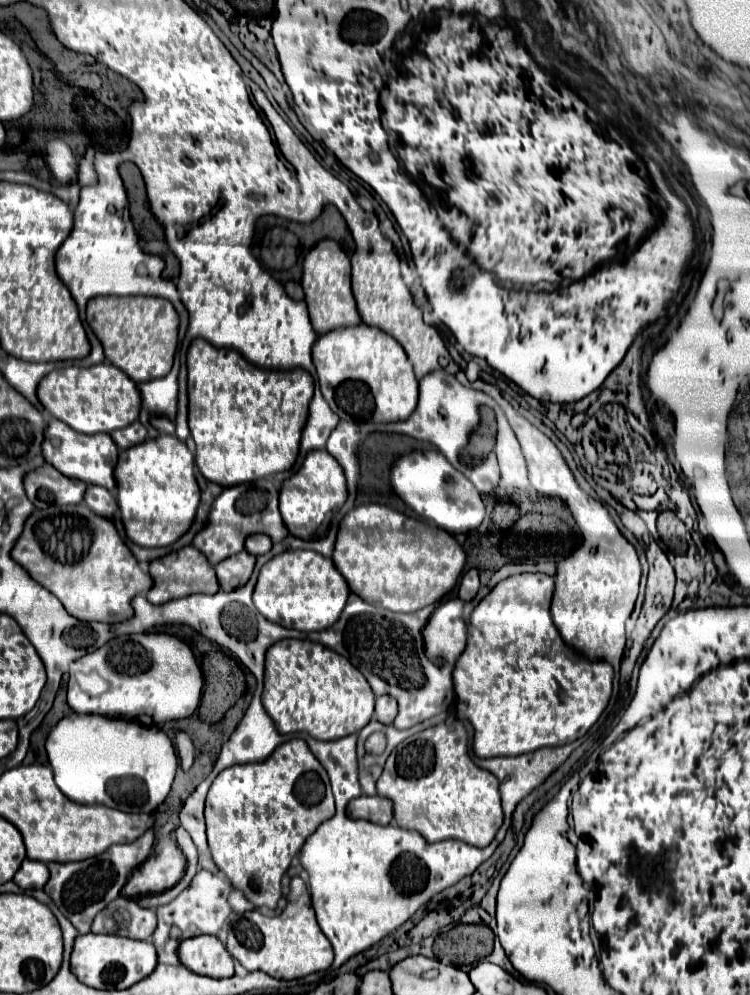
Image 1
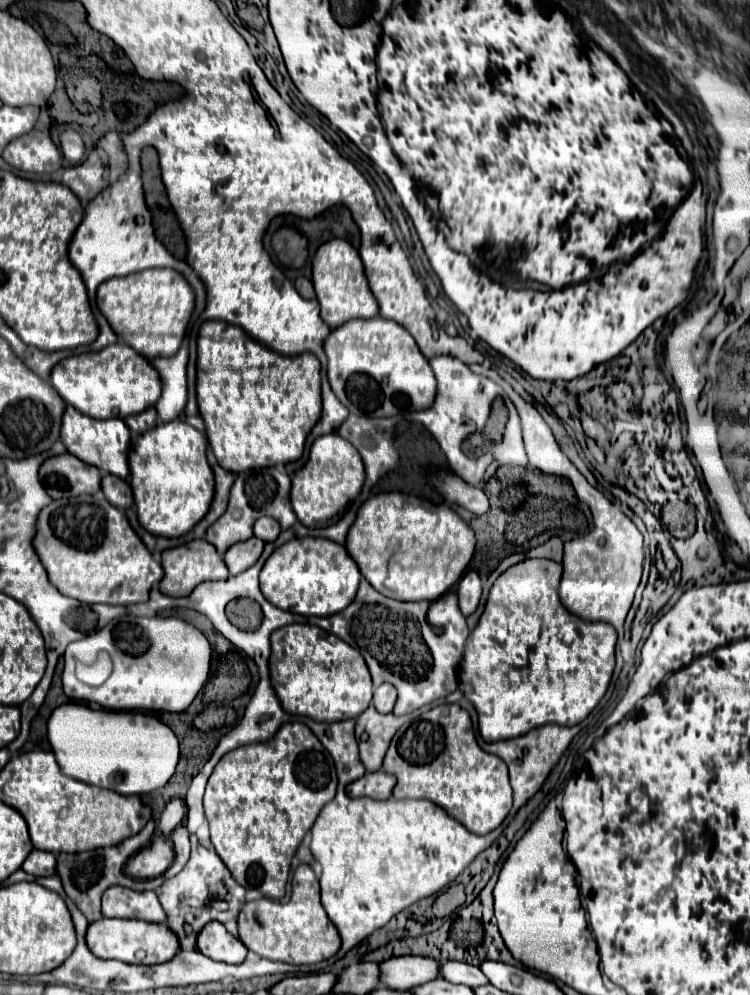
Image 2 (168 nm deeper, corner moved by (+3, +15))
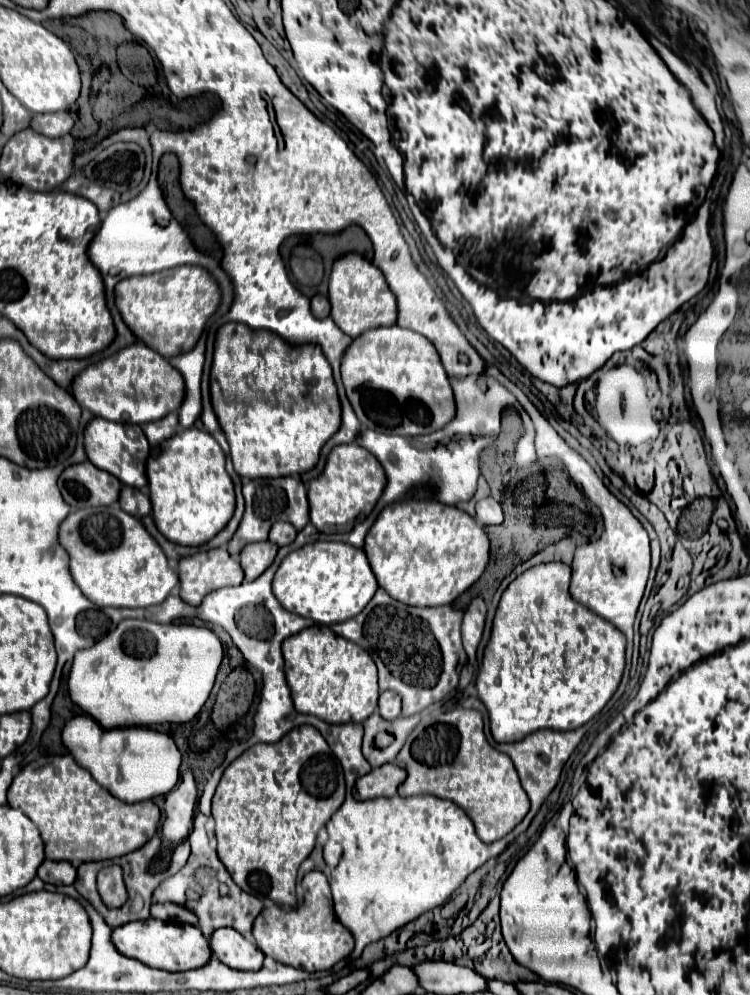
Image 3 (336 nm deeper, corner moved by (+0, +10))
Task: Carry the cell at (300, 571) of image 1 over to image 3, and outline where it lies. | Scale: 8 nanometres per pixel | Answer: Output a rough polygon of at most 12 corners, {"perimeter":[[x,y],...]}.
{"perimeter":[[363,548],[291,552],[273,594],[319,624],[357,616],[379,584]]}

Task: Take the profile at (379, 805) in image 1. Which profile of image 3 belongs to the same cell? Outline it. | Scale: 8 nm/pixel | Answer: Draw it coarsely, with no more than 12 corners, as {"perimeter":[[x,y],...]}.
{"perimeter":[[397,764],[373,768],[355,784],[361,800],[395,796],[407,772]]}

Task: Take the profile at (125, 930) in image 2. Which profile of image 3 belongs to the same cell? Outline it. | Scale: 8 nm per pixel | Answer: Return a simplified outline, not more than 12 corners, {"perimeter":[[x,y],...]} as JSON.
{"perimeter":[[155,918],[117,926],[121,954],[167,972],[213,956],[197,926]]}

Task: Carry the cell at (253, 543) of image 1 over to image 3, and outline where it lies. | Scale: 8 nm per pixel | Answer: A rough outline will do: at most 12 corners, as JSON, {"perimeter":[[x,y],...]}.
{"perimeter":[[289,522],[273,524],[269,540],[277,546],[291,544],[297,530]]}

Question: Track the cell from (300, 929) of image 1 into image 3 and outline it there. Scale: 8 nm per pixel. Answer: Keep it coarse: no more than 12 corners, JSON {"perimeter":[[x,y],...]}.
{"perimeter":[[327,876],[303,878],[301,908],[265,908],[253,936],[263,954],[309,972],[351,954]]}

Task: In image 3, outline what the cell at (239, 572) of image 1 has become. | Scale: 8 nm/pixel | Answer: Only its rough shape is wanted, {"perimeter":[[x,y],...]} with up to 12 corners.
{"perimeter":[[265,540],[243,548],[239,562],[247,582],[275,560],[279,546]]}

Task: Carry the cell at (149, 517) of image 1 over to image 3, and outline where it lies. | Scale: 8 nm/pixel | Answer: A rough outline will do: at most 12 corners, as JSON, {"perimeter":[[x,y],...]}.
{"perimeter":[[197,428],[147,460],[161,534],[201,546],[227,526],[235,488]]}

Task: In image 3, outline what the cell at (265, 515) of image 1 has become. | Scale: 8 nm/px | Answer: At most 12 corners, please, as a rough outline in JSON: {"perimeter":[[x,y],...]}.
{"perimeter":[[299,478],[243,484],[245,516],[227,550],[267,540],[273,522],[303,530],[307,488]]}

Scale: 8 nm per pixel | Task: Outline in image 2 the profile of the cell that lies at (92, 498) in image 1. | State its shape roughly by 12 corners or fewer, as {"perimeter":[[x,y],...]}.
{"perimeter":[[102,475],[102,493],[110,505],[132,505],[130,485],[116,475]]}

